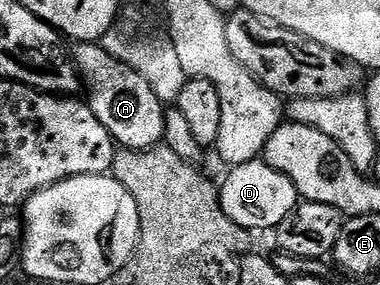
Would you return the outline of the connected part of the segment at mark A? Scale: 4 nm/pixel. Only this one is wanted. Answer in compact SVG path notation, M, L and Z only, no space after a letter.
M83 42L74 45L71 57L77 63L84 89L89 90L87 105L95 112L95 120L107 128L118 147L126 150L154 149L165 137L166 107L155 96L151 84L139 76L127 64L111 57L104 45L96 42Z

